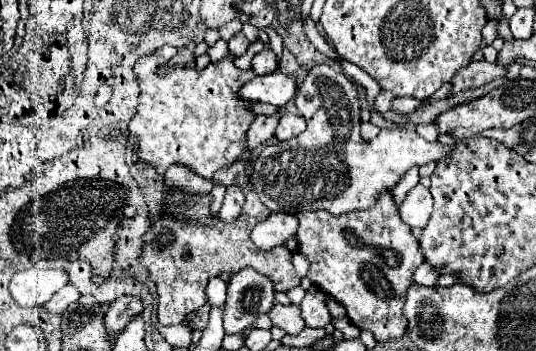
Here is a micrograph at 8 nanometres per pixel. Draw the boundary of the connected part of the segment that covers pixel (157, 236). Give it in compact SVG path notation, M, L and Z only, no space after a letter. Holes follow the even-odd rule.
M165 191L165 217L159 219L145 235L145 247L141 265L151 271L151 279L157 285L157 317L161 325L177 325L185 321L185 315L197 311L207 301L207 279L223 273L235 273L243 267L253 267L257 273L263 273L273 279L277 291L287 291L299 285L301 277L295 273L291 263L291 251L287 247L275 247L271 251L261 251L251 241L251 229L263 221L271 211L259 201L255 191L247 193L243 213L233 223L221 223L213 219L197 219L193 223L193 203L203 203L203 195L185 195L183 191ZM191 253L189 261L185 255Z

